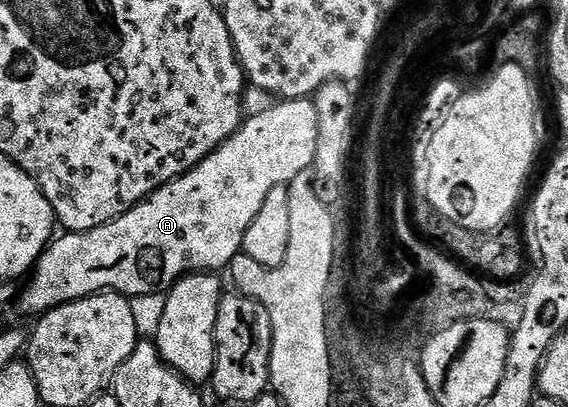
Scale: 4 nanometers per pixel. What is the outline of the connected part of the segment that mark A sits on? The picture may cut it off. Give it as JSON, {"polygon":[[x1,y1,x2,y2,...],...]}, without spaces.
{"polygon":[[313,99,304,100,282,100,268,110,264,110,264,114,256,114,249,117,243,123,238,131,232,134,232,138,224,141,220,147,212,154,208,154,208,158,204,158,191,172,184,173,180,178,176,178,172,182,168,182,163,188,156,189,152,193,149,200,143,200,141,204,137,204,132,210,128,210,120,218,116,218,112,222,108,222,104,226,96,226,96,230,88,230,87,232,66,232,57,238,51,239,46,251,38,259,32,271,29,273,28,279,25,281,26,289,20,292,20,300,22,296,22,308,31,318,37,318,44,312,50,312,56,306,67,304,68,302,76,302,83,300,89,296,96,296,99,292,119,292,121,296,127,298,139,296,140,294,163,294,170,291,179,278,187,273,192,272,208,272,211,274,221,273,221,268,226,268,233,262,242,252,242,243,244,242,244,234,248,234,248,226,252,226,252,218,256,218,256,214,260,214,260,206,264,206,264,198,268,198,268,193,276,190,276,186,285,184,287,186,294,180,299,179,303,175,302,172,311,167,314,163,314,155,316,154,316,138,318,137,318,115,316,114,316,106]]}

